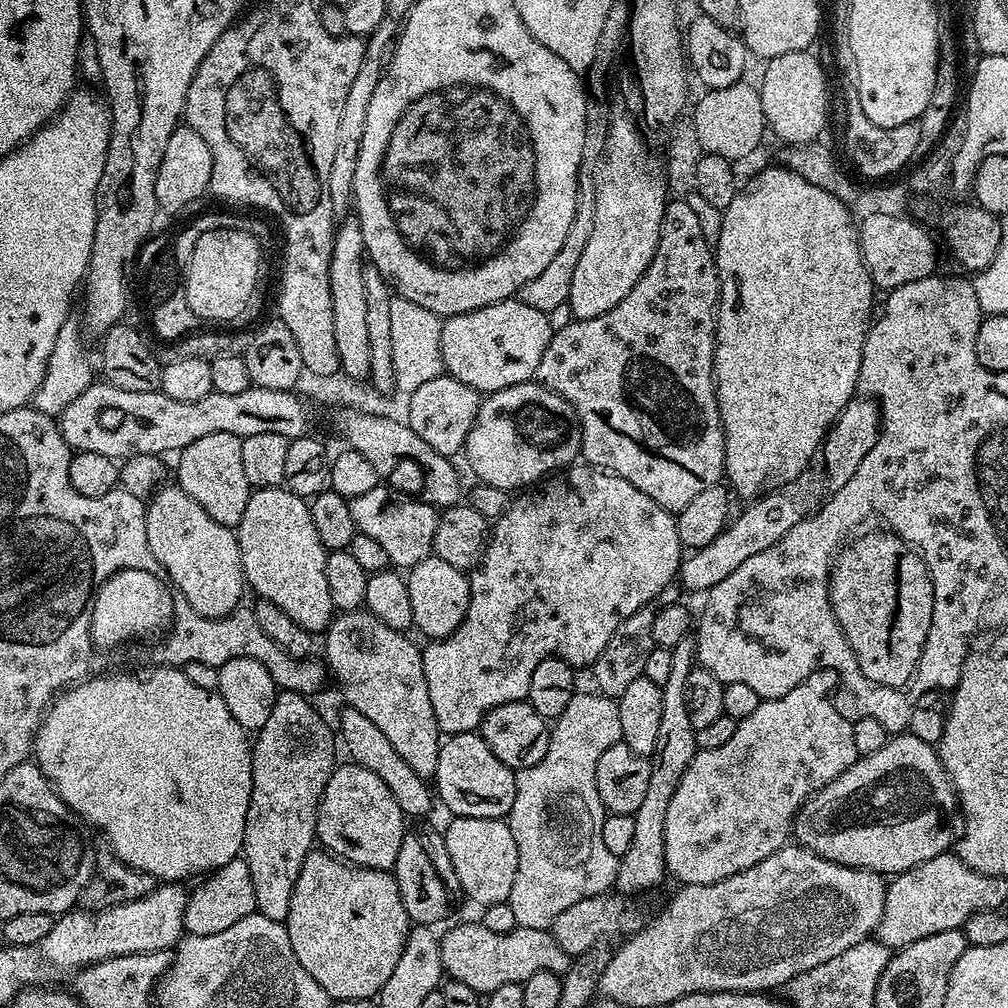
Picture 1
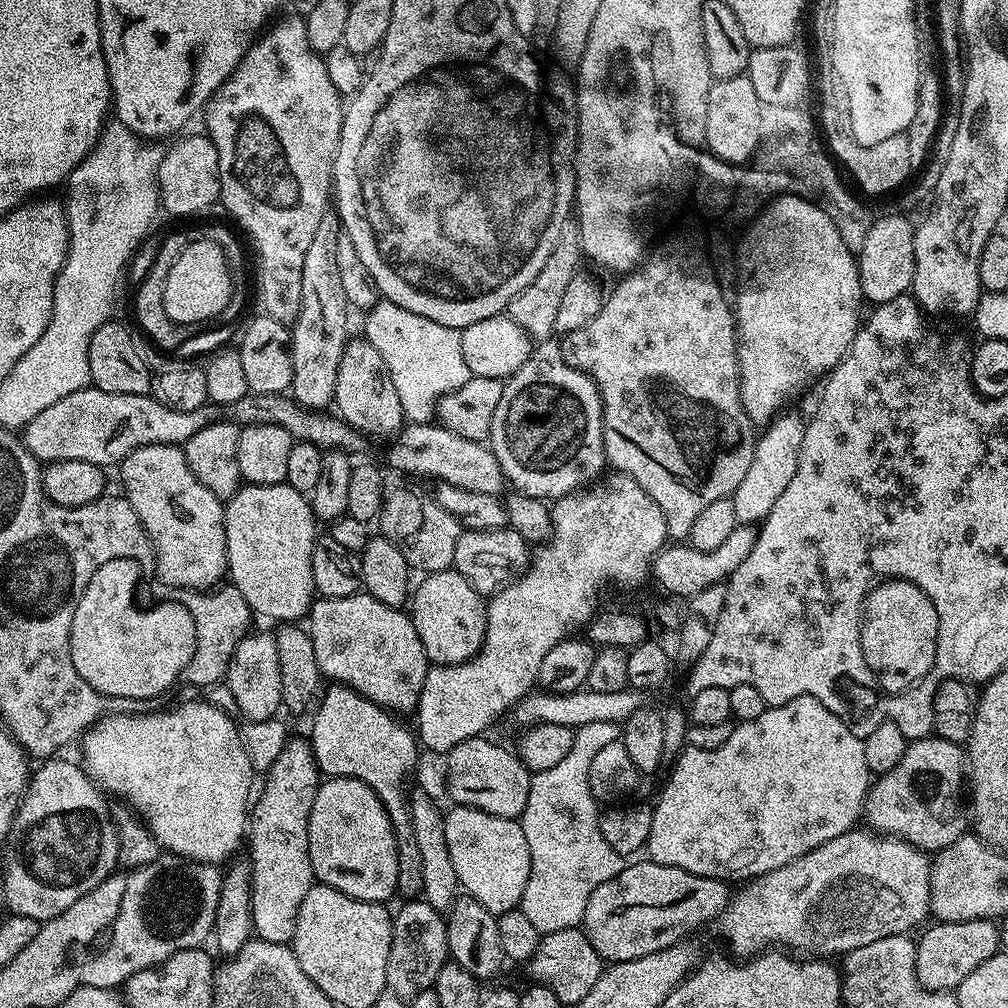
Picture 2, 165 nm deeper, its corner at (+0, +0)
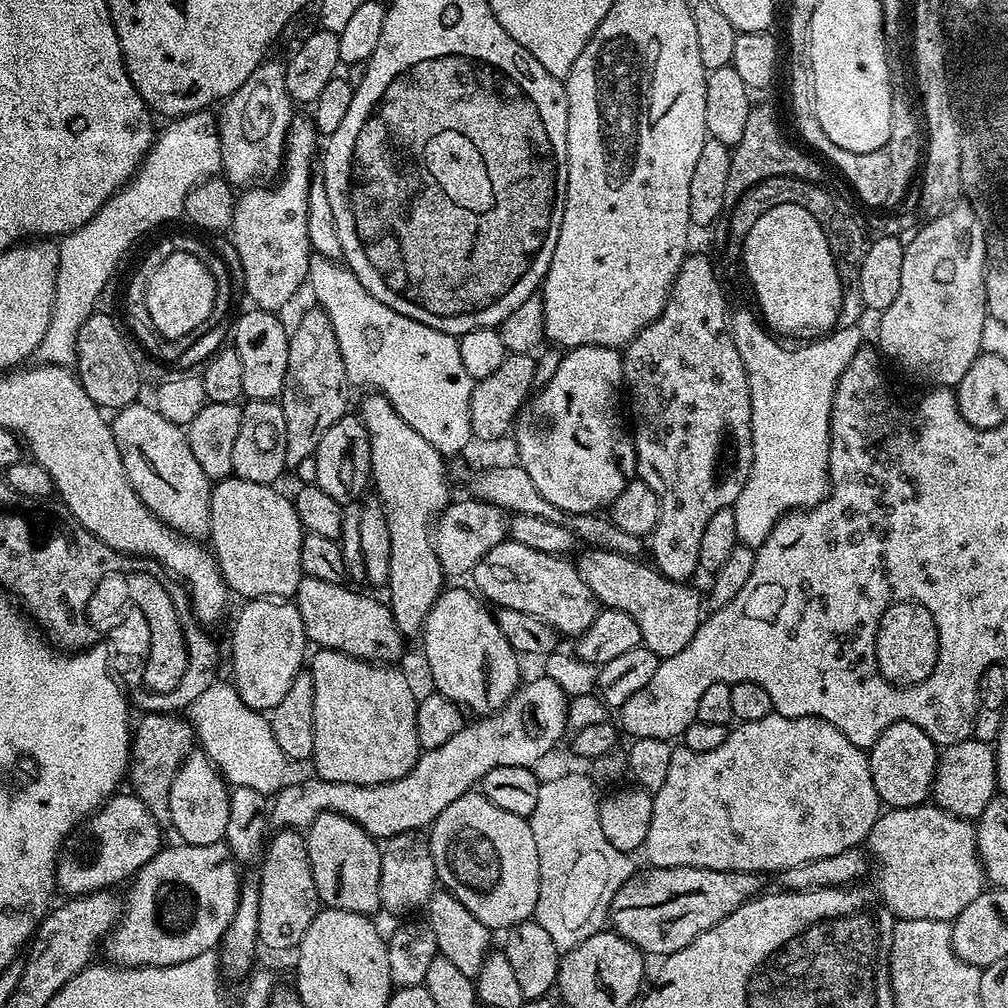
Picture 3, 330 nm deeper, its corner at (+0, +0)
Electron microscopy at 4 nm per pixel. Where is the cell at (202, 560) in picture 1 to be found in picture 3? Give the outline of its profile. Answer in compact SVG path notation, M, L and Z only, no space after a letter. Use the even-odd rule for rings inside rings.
M137 402L119 409L111 417L114 442L118 446L118 454L122 458L122 466L126 470L126 478L130 478L130 486L138 494L140 501L157 516L163 524L170 526L175 532L182 532L193 538L204 538L210 530L210 498L213 481L202 474L202 466L194 459L190 450L187 431L174 422L166 422L162 414L151 403Z

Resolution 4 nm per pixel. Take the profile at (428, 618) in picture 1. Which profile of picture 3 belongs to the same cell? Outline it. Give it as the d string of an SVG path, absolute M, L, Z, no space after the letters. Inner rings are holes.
M445 587L434 606L430 606L422 629L424 660L436 687L433 689L459 704L461 709L472 711L476 718L490 716L500 709L522 683L518 653L503 636L493 611L487 607L475 591Z

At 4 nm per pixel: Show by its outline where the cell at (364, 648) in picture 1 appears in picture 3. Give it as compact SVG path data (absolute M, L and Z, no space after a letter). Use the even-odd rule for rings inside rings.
M301 575L294 603L298 614L302 614L304 632L317 649L329 648L359 660L391 665L403 654L406 644L406 638L394 622L392 611L383 599L363 596L348 587L347 583L322 582L322 578Z

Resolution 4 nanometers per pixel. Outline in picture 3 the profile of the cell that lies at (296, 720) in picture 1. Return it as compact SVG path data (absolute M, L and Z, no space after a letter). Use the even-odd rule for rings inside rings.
M282 828L277 836L267 841L259 865L260 897L258 898L259 943L276 952L295 949L302 942L302 934L310 922L322 911L320 895L314 886L314 874L310 870L308 842L303 831Z

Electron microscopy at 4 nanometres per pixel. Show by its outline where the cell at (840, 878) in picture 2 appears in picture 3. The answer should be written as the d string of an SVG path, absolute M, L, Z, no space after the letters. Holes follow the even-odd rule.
M925 802L909 808L881 811L870 830L866 848L874 861L874 872L876 868L874 891L892 911L893 917L901 920L934 918L951 922L985 891L986 877L984 865L980 863L980 852L976 848L975 827L961 816L936 807L935 803Z

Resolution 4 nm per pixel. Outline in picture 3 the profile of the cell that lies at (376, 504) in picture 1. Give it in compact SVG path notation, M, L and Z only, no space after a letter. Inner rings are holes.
M475 498L453 499L440 513L438 523L434 528L436 553L445 577L467 577L476 563L490 550L494 550L494 546L501 544L507 536L508 520L501 509Z

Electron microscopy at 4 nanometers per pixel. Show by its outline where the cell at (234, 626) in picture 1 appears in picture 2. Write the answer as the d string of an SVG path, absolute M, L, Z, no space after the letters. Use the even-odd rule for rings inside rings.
M129 556L114 558L114 562L106 562L106 566L98 566L98 570L94 570L94 578L90 578L90 586L86 586L78 602L78 610L74 610L74 622L70 628L70 655L74 670L78 670L82 679L90 682L90 686L94 686L94 690L106 698L146 698L171 683L182 663L180 642L193 641L191 656L186 660L192 668L192 677L187 683L196 688L208 688L219 680L221 683L227 677L228 663L236 643L247 636L253 627L254 613L242 594L231 586L217 586L203 593L203 602L216 602L216 654L210 656L212 646L208 638L196 635L191 607L156 604L145 612L139 612L132 605L132 595L136 592L140 574L141 565ZM202 652L208 654L204 656ZM204 658L208 662L204 662ZM204 666L208 666L208 670L204 670Z

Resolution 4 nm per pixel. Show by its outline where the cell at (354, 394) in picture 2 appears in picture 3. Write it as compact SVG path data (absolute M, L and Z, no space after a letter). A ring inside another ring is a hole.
M365 396L368 397L361 402L358 415L370 438L370 484L374 492L376 488L375 495L384 508L386 527L390 529L390 578L386 585L386 603L392 611L392 617L400 633L405 638L419 637L426 622L426 614L430 614L430 606L434 606L434 602L446 587L446 577L434 543L434 525L440 513L450 503L448 476L444 473L446 460L438 450L434 450L434 446L430 446L430 442L426 442L426 438L422 438L422 434L418 434L418 430L414 430L414 426L402 422L402 414L394 410L394 406L385 396Z

